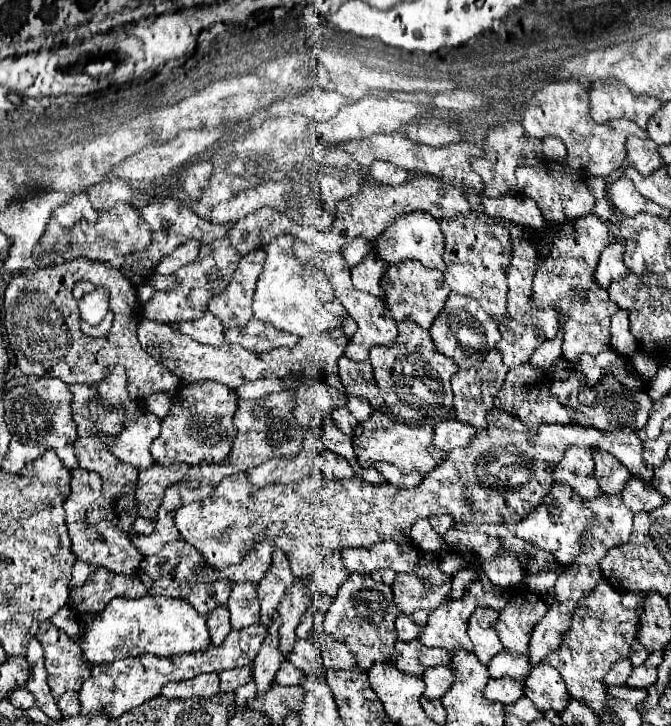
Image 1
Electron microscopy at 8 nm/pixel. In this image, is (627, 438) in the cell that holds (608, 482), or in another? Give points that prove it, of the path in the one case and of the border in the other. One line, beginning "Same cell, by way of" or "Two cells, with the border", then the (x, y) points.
Two cells, with the border (600, 449), (606, 450), (617, 458), (632, 475)

